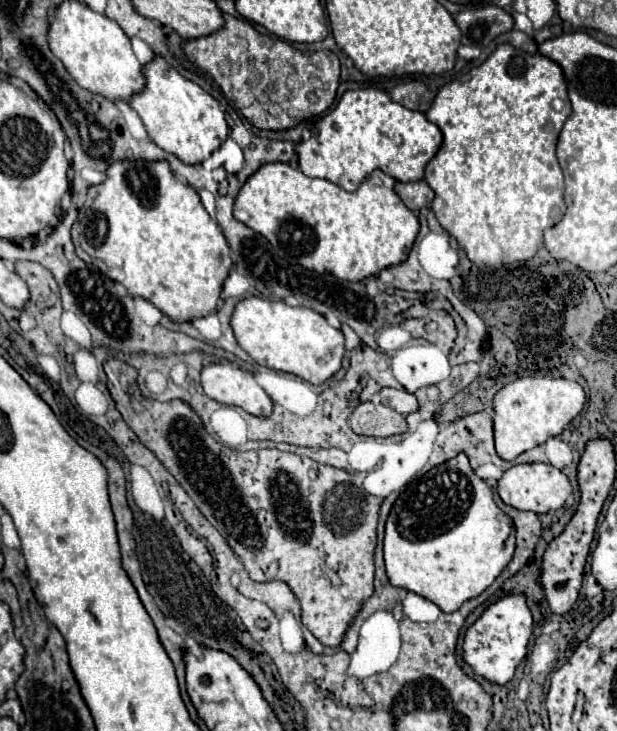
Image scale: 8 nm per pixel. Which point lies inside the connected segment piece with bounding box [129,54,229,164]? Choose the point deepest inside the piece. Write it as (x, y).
(179, 116)

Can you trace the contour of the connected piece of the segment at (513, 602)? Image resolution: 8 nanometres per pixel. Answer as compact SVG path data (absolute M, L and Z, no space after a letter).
M505 594L493 602L477 620L469 626L463 636L463 660L479 674L481 678L505 686L513 680L517 666L529 654L529 638L533 634L533 616L527 606L527 596Z

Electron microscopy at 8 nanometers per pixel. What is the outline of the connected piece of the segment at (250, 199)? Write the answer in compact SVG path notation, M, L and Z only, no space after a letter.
M283 162L261 164L241 186L233 216L265 236L275 252L313 272L327 272L341 280L359 282L379 270L401 264L417 238L419 220L393 190L395 180L381 170L369 174L355 192L309 178Z

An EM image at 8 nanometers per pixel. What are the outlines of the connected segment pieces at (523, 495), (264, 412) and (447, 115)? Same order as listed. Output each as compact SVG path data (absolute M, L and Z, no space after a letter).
M539 462L515 464L499 478L497 494L505 504L517 510L531 510L537 514L545 514L565 504L565 500L571 496L571 484L569 484L569 478L551 464L539 464Z
M213 362L201 370L201 386L205 394L221 404L239 406L253 416L267 418L273 402L253 376L229 362Z
M499 44L495 48L495 52L477 68L473 68L467 78L463 80L455 80L447 86L443 86L431 108L427 110L427 120L437 124L439 130L443 132L443 144L439 148L439 152L431 158L431 162L427 164L425 168L425 182L433 188L435 192L435 198L431 202L431 210L435 212L435 218L437 222L463 246L467 258L477 264L477 266L493 266L496 264L508 265L513 262L525 262L525 260L531 260L539 246L543 244L543 230L549 228L549 226L555 226L563 214L565 214L565 200L563 200L563 187L564 176L559 168L559 162L557 162L557 156L555 156L555 144L557 144L557 138L559 138L559 132L565 124L565 120L569 118L571 114L571 104L569 104L569 96L567 96L567 86L565 86L565 80L563 80L563 72L559 68L559 64L555 64L553 60L541 56L541 54L527 54L511 44Z

